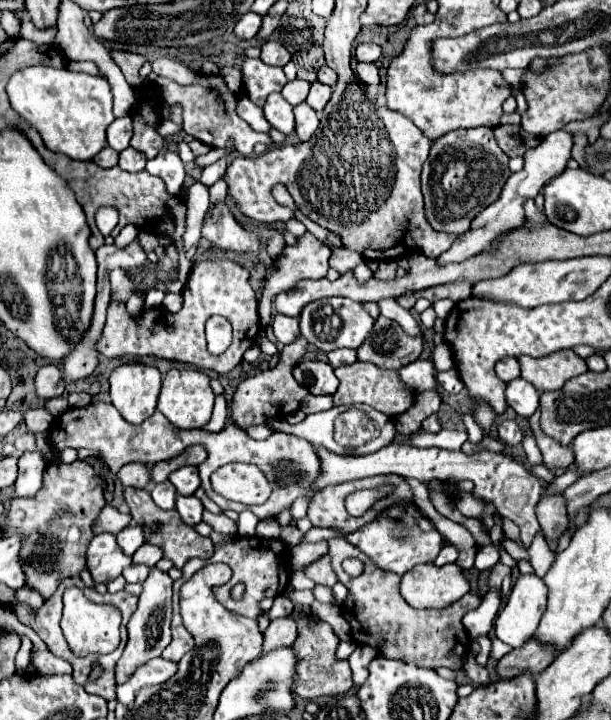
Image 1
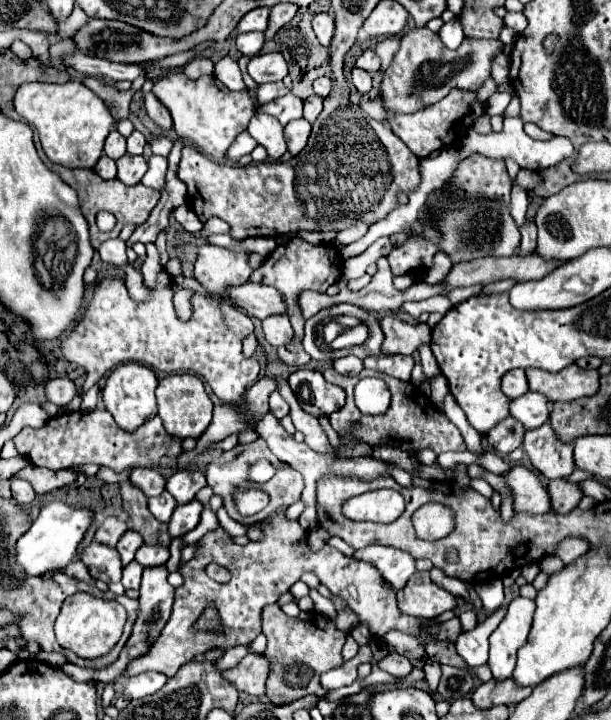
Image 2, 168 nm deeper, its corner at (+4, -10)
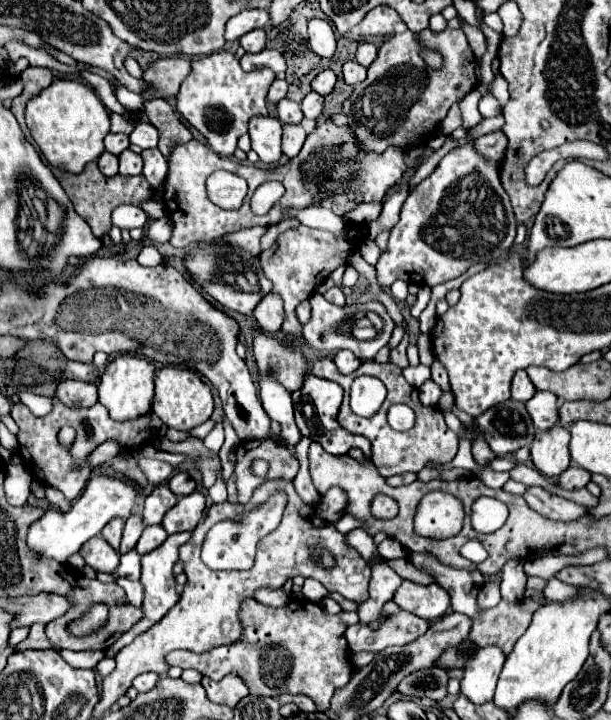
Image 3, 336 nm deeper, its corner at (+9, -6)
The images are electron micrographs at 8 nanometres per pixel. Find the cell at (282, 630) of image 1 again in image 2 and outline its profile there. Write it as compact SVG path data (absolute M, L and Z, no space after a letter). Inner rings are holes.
M246 655L236 667L226 669L222 677L232 683L240 693L262 697L264 683L268 679L268 659L264 655Z

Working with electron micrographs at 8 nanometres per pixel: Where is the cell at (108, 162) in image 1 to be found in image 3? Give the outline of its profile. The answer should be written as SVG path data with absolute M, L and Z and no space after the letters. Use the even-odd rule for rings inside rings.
M103 153L101 157L99 157L99 169L101 169L101 173L103 175L115 175L117 173L117 157L115 155L111 155L111 153Z

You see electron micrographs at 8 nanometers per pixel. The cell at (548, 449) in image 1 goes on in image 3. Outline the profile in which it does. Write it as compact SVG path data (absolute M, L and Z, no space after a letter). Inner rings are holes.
M561 425L537 433L531 443L531 461L537 471L547 477L557 477L559 473L563 473L571 463L567 445L569 431Z

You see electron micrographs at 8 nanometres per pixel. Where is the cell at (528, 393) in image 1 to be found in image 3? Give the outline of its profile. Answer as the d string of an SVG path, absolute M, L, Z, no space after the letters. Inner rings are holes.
M537 391L529 401L525 401L527 413L539 431L545 431L557 423L559 399L549 391Z

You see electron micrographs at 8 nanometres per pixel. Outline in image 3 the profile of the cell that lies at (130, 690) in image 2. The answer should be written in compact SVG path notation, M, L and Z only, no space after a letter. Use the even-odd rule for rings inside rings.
M141 673L141 675L137 675L137 677L133 679L133 687L135 687L139 693L147 693L147 691L151 691L151 689L155 687L157 679L159 679L157 673Z

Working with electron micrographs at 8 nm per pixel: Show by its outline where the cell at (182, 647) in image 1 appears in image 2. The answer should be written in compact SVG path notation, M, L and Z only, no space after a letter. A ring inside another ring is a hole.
M286 509L276 511L268 519L260 523L262 539L248 543L248 545L236 545L222 527L218 531L206 533L198 541L196 555L180 567L180 573L184 577L184 585L176 589L174 609L170 615L170 621L162 629L160 637L152 643L152 649L130 661L126 671L122 673L124 679L144 673L144 671L158 671L168 677L172 677L184 663L188 663L194 655L206 653L210 649L230 649L236 645L252 643L260 635L260 621L262 621L262 607L276 603L282 593L290 591L290 587L300 579L302 573L312 571L320 579L322 585L326 585L336 597L342 597L348 601L350 609L356 611L360 621L370 625L370 633L374 639L384 639L384 635L390 629L398 629L404 633L412 633L422 639L422 643L430 641L432 637L424 631L420 631L420 623L424 619L404 615L396 607L396 591L388 587L382 581L382 575L376 567L372 567L366 561L358 561L354 557L342 555L338 549L324 545L320 551L312 551L308 547L308 533L304 531L300 535L300 523L296 519L286 517ZM218 563L230 571L228 583L218 583L206 575L206 565ZM208 605L214 605L220 617L220 625L214 629L198 629L196 621L202 617L204 609Z

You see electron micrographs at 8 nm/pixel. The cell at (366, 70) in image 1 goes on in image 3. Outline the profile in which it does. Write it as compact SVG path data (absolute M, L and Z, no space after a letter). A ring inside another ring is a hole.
M347 61L345 65L343 65L343 77L345 77L345 83L349 83L349 85L355 85L355 83L361 83L361 81L365 81L365 67L361 67L359 63L355 63L355 61Z

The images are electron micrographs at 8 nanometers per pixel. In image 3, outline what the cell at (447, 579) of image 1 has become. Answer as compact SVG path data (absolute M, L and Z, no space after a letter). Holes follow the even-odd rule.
M405 579L401 583L401 587L395 591L393 601L403 611L419 615L427 621L435 621L435 619L443 617L443 613L447 613L449 605L451 605L449 593L443 587L439 587L437 583L419 585L409 579Z

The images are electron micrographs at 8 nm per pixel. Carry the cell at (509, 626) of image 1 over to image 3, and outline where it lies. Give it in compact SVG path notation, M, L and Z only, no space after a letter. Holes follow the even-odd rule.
M487 645L477 649L465 663L461 693L467 695L473 703L491 701L503 663L505 663L505 653L501 647Z

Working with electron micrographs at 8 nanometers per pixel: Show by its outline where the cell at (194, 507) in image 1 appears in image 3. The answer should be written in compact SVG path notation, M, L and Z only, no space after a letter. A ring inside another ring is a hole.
M195 491L193 495L181 497L175 503L175 507L167 511L161 525L169 535L179 531L193 531L195 525L203 519L203 511L205 511L205 495Z

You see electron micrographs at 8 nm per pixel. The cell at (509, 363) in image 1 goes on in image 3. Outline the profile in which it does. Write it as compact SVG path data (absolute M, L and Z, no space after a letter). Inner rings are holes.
M521 369L513 375L513 381L511 381L511 399L513 401L527 401L529 395L535 393L535 387L533 383L529 381L527 373Z

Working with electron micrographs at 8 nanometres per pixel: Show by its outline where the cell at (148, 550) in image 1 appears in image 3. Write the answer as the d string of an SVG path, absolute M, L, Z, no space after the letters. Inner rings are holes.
M161 525L145 527L141 539L139 539L137 545L135 545L135 551L137 551L139 555L147 555L147 553L155 551L165 539L167 539L167 533L165 533L165 529L163 529Z

